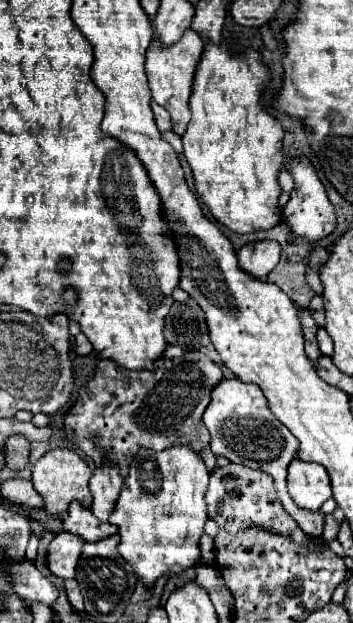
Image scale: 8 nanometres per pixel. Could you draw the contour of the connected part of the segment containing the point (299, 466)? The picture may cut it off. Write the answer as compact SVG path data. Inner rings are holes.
M295 458L287 474L287 490L293 502L305 510L319 510L331 498L331 482L323 466Z

